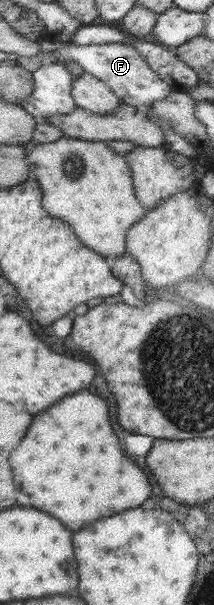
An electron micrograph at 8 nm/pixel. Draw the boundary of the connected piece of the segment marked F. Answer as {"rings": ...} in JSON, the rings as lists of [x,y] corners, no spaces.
{"rings":[[[64,43],[62,48],[50,53],[56,55],[60,60],[72,59],[81,66],[84,73],[91,74],[94,78],[106,83],[108,88],[120,98],[120,102],[144,109],[152,102],[162,100],[172,87],[166,84],[158,75],[148,67],[140,53],[130,46],[122,43],[100,44],[100,45],[74,45]]]}

